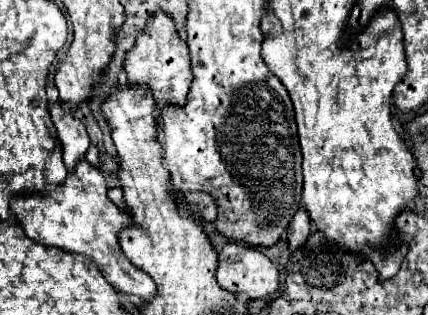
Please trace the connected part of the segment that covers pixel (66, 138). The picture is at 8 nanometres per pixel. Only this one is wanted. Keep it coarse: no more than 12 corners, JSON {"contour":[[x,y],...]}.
{"contour":[[59,104],[49,110],[73,172],[91,146],[87,128]]}

